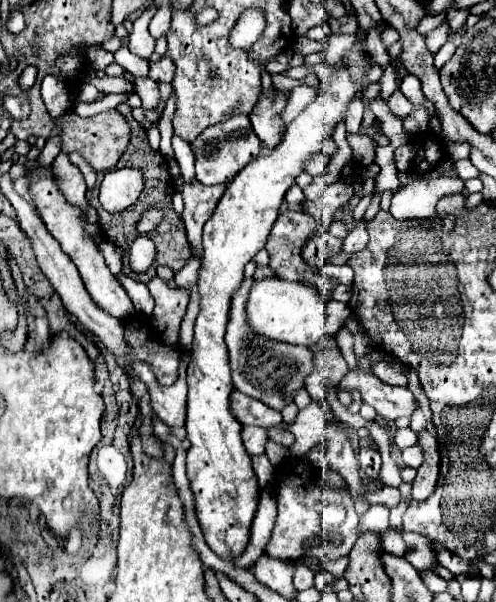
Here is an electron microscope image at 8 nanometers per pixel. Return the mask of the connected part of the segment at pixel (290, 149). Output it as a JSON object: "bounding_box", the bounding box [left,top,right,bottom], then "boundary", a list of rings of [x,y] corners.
{"bounding_box":[186,67,358,561],"boundary":[[[338,67],[336,73],[330,77],[328,83],[320,85],[320,93],[316,99],[288,125],[282,143],[272,149],[268,155],[258,157],[250,165],[246,165],[228,185],[226,193],[222,195],[214,215],[210,221],[204,225],[204,257],[202,257],[202,269],[200,269],[200,279],[198,279],[198,291],[200,291],[200,313],[196,317],[194,325],[194,341],[192,341],[192,363],[188,367],[188,419],[186,419],[186,431],[188,439],[192,443],[188,451],[188,479],[190,479],[190,489],[194,495],[194,511],[198,517],[198,523],[202,527],[204,539],[208,547],[222,559],[236,561],[248,547],[250,543],[250,527],[254,513],[258,509],[258,497],[260,497],[260,485],[256,481],[256,475],[250,465],[250,455],[246,453],[242,439],[240,439],[240,429],[242,425],[232,417],[230,413],[230,393],[232,393],[232,375],[230,375],[230,365],[228,365],[228,349],[224,345],[224,333],[226,333],[226,323],[228,323],[228,311],[230,311],[230,301],[236,289],[240,287],[244,279],[244,265],[256,255],[256,251],[264,249],[264,243],[268,241],[268,231],[272,229],[272,223],[278,217],[278,207],[284,201],[284,193],[288,191],[290,185],[294,185],[294,179],[302,173],[304,161],[312,155],[322,151],[324,137],[334,133],[334,127],[338,121],[346,117],[348,103],[356,95],[358,87],[348,75],[344,67]]]}

